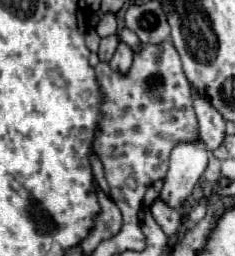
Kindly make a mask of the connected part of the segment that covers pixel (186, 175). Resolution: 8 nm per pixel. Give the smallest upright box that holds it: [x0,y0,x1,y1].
[161,139,209,207]

